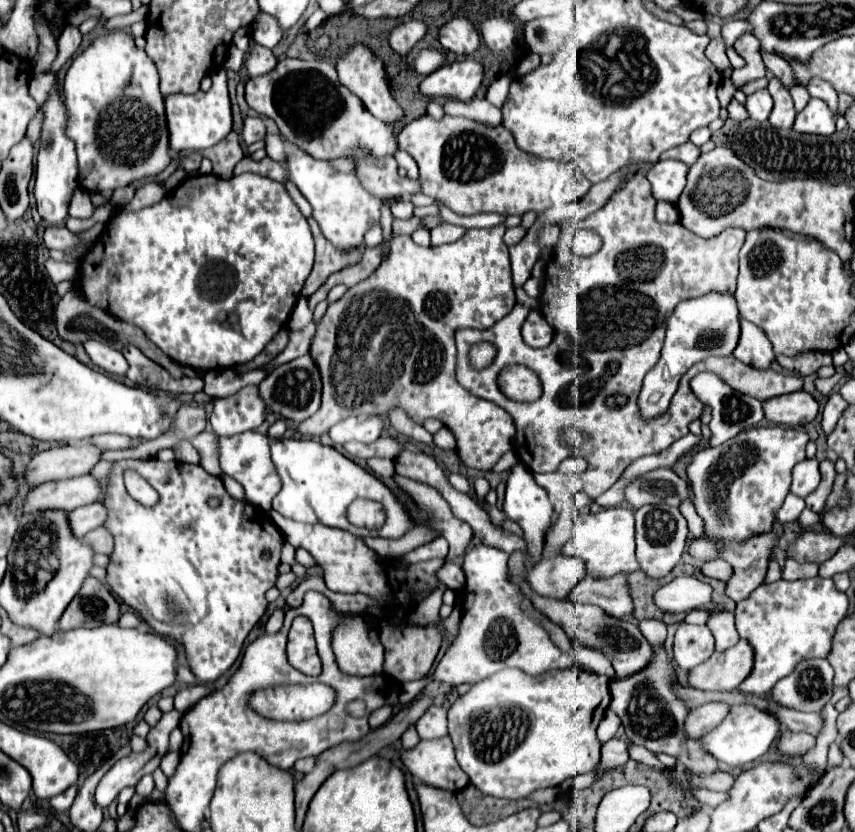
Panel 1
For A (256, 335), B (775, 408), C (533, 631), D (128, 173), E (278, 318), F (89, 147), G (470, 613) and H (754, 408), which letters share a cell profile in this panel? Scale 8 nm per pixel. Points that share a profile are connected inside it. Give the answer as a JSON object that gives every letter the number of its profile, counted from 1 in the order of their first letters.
{"A":1,"B":2,"C":3,"D":4,"E":1,"F":4,"G":3,"H":5}

